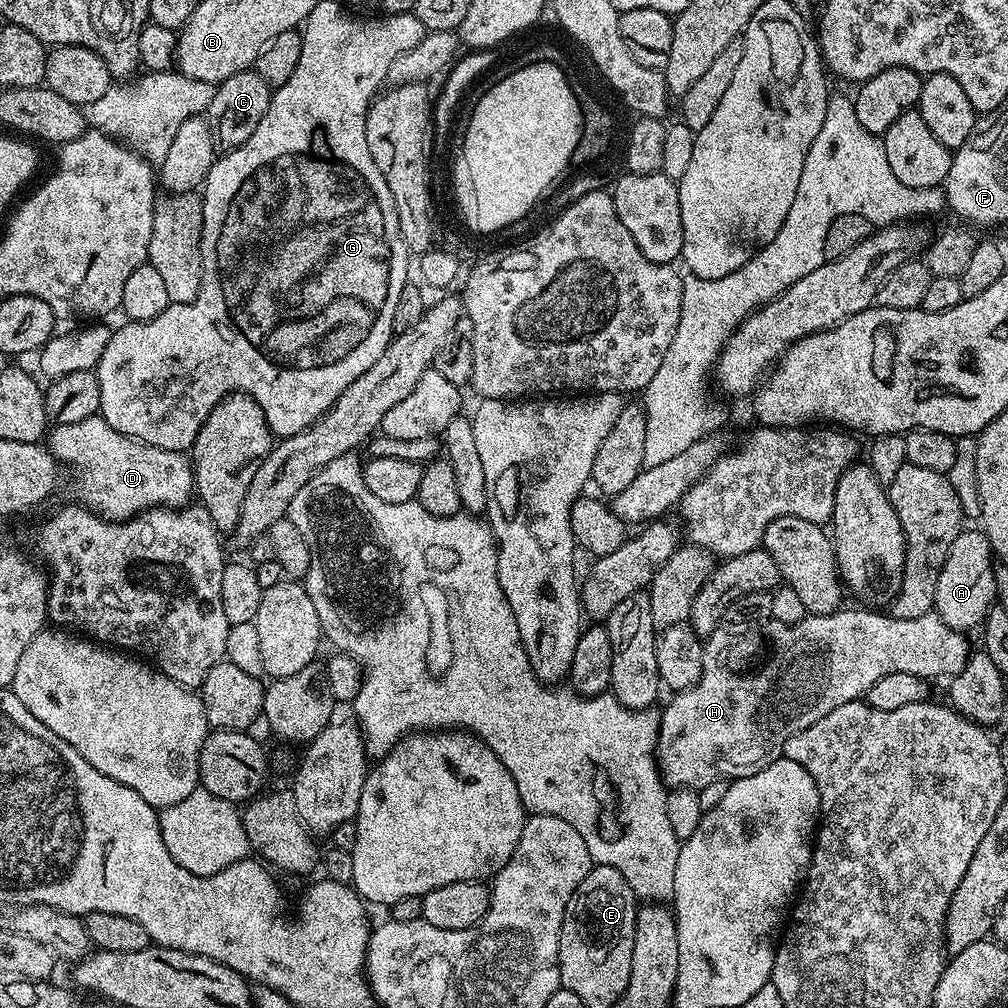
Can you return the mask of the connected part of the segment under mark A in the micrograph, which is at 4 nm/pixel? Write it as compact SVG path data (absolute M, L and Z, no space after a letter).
M961 530L958 538L954 538L954 546L950 546L950 554L946 554L946 562L942 562L942 574L938 574L938 590L934 590L934 611L936 615L954 630L965 634L971 628L983 625L988 611L997 603L996 579L994 578L994 553L988 537L983 531L968 532Z

